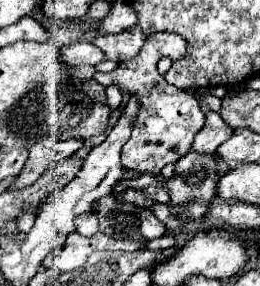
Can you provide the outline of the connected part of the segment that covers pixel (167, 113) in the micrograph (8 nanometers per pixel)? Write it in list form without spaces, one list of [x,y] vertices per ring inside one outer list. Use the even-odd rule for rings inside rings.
[[[154,32],[152,36],[148,36],[142,50],[132,60],[120,62],[118,68],[112,72],[106,72],[106,74],[96,72],[92,76],[92,80],[96,80],[104,88],[118,86],[120,92],[136,96],[136,100],[140,104],[138,116],[134,120],[132,136],[122,150],[122,166],[126,170],[150,172],[150,174],[158,176],[166,164],[178,162],[190,150],[194,136],[204,126],[204,112],[200,110],[194,96],[168,84],[164,80],[164,76],[160,76],[156,70],[156,64],[162,56],[168,56],[173,61],[177,61],[184,57],[186,49],[187,42],[180,34]]]

